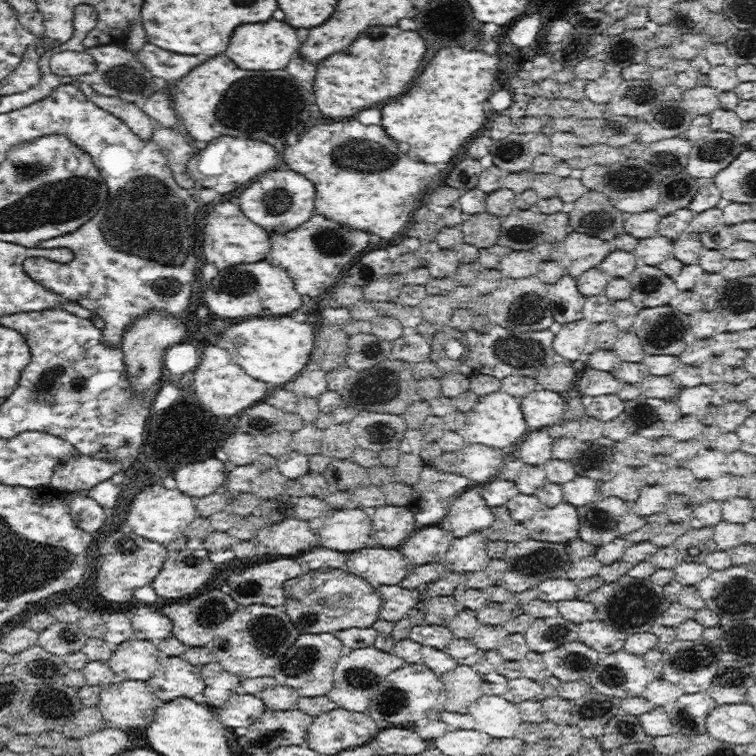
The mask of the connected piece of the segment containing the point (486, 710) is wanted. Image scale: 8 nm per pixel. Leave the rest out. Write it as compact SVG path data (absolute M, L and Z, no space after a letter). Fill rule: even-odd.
M483 694L474 702L469 704L468 713L448 712L445 709L440 710L435 717L440 718L447 724L450 731L456 729L472 730L485 732L494 738L510 738L515 735L519 724L522 722L521 712L518 707L510 702L503 695L486 695Z

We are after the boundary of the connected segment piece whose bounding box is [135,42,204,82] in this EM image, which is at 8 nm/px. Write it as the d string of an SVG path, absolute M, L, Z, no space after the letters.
M148 42L135 53L137 58L152 73L152 76L164 78L168 82L179 81L194 66L204 62L202 56L194 58L188 54L174 54L172 50L162 50L162 48Z

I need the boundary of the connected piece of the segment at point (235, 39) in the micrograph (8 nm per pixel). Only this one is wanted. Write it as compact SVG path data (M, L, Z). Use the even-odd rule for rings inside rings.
M270 20L270 22L256 22L256 24L246 24L238 26L230 38L230 46L226 54L244 70L280 70L286 68L288 60L292 54L298 50L300 42L296 38L296 30L280 20Z

